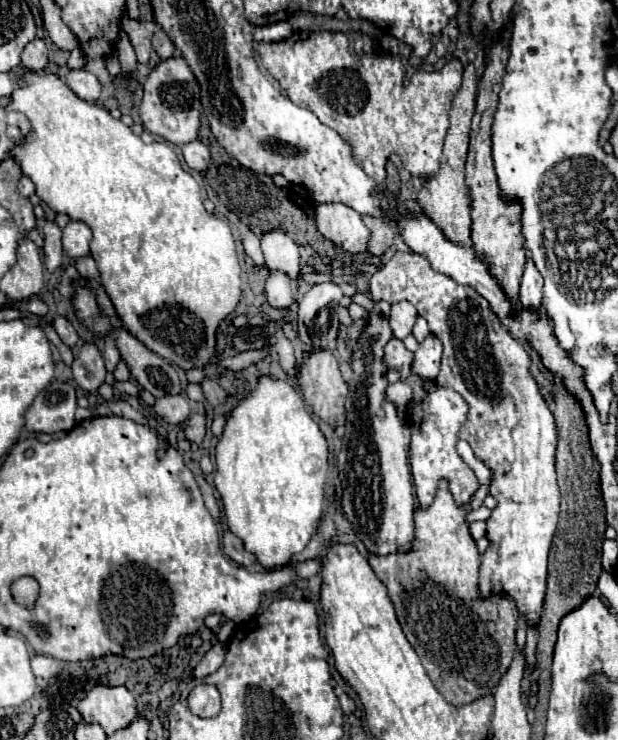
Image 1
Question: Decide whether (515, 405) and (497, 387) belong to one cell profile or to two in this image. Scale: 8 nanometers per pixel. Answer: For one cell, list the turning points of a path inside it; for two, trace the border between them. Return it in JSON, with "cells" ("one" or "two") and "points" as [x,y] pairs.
{"cells":"one","points":[[518,396]]}

